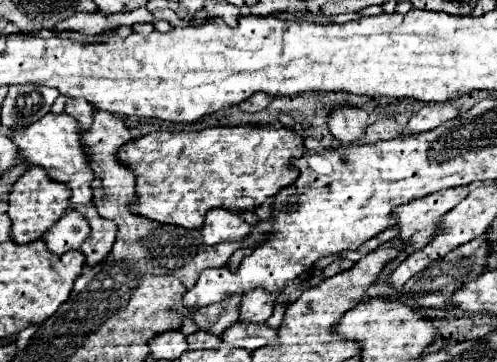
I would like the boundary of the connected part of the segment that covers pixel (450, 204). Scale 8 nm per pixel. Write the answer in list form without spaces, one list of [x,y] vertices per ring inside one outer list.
[[[458,186],[398,206],[394,218],[402,232],[402,242],[406,244],[404,254],[412,254],[418,248],[424,248],[430,242],[430,238],[438,234],[442,216],[450,212],[460,200],[464,200],[468,192],[468,186]]]

